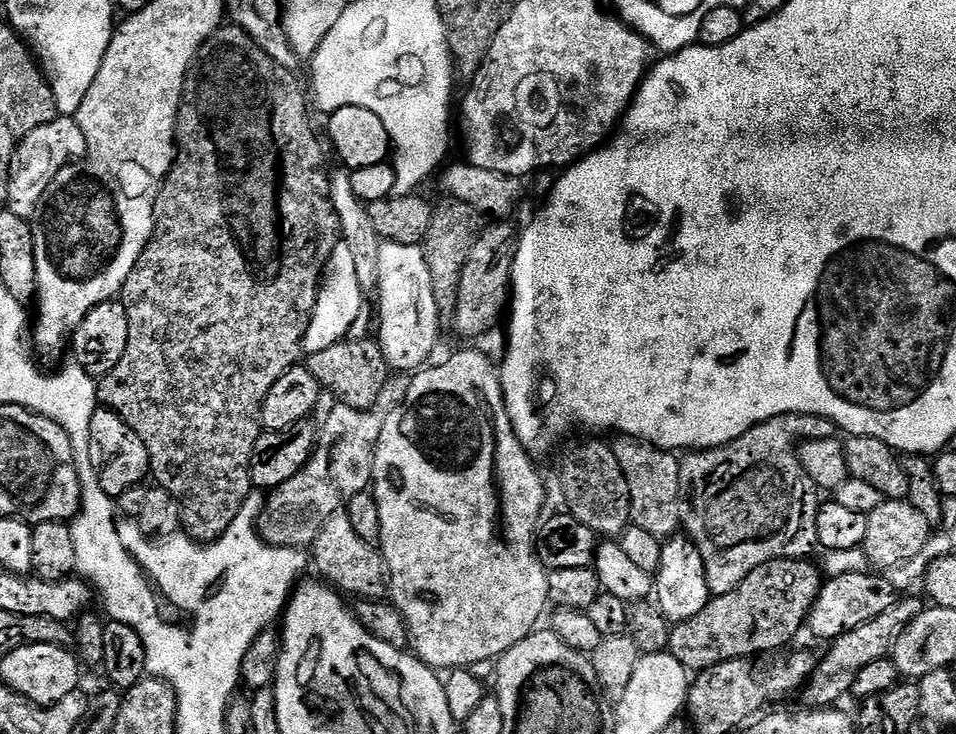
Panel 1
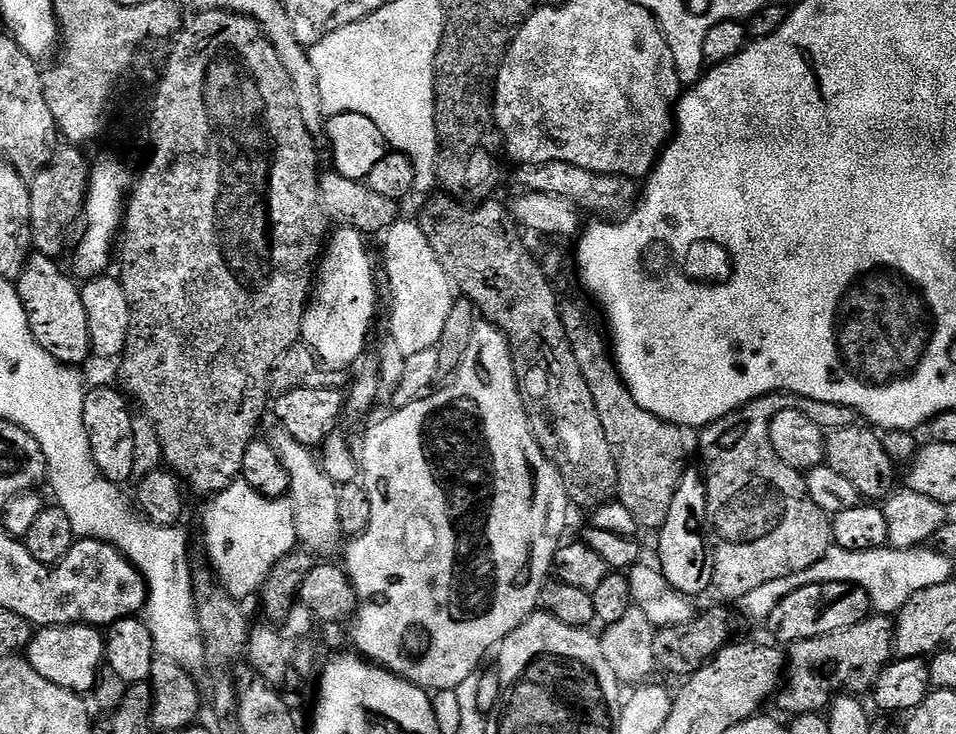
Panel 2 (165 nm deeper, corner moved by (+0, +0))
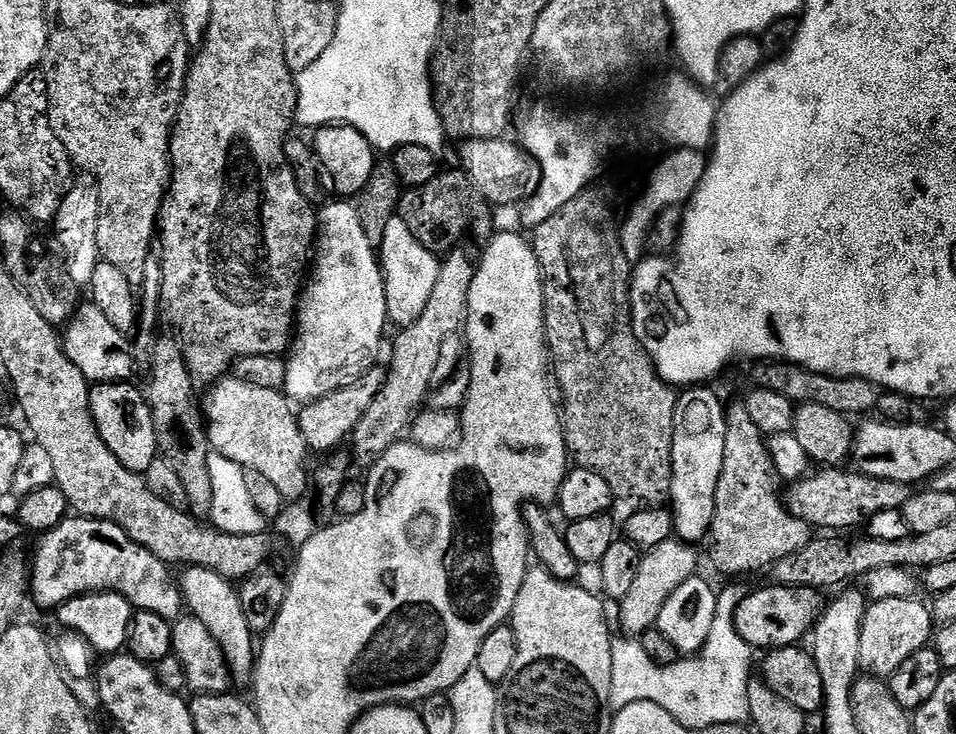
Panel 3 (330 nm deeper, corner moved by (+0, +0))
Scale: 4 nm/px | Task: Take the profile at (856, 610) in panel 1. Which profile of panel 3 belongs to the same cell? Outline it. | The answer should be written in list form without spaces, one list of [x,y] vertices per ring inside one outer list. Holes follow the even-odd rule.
[[[772,584],[768,588],[760,588],[757,592],[749,591],[744,601],[737,606],[734,621],[734,631],[737,636],[744,639],[745,645],[753,650],[775,650],[778,648],[790,648],[801,643],[800,639],[807,637],[816,627],[817,620],[822,615],[821,593],[815,588],[788,587],[786,585]]]

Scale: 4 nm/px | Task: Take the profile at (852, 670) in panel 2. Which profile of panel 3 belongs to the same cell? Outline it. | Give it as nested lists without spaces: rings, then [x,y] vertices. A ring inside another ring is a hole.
[[[892,597],[885,600],[878,600],[869,603],[864,610],[864,619],[860,622],[860,650],[858,653],[858,664],[864,668],[869,668],[873,672],[871,675],[876,678],[887,678],[906,662],[916,652],[925,651],[929,647],[934,635],[934,621],[927,603],[923,604],[915,598]]]

